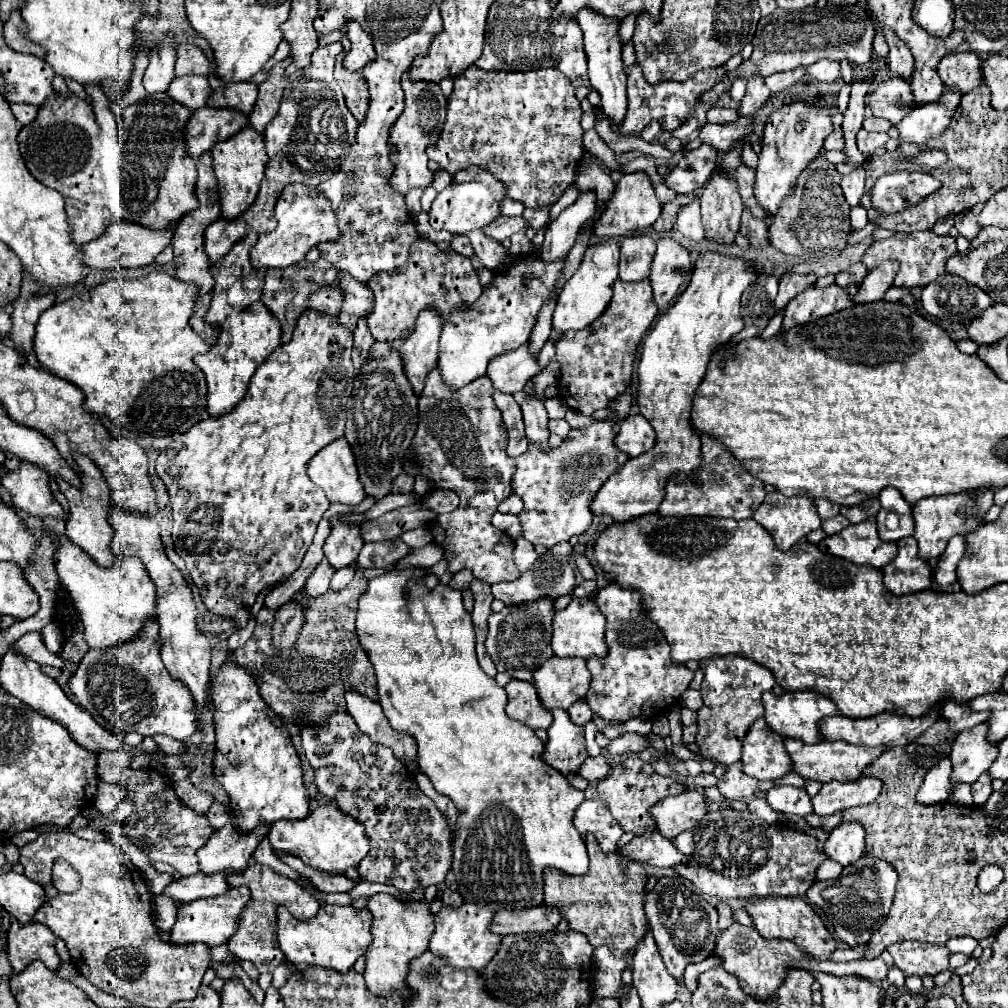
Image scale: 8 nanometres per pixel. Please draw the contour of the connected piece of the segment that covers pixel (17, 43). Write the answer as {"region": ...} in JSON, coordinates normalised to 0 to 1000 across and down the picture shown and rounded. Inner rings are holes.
{"region":[[[12,10],[10,18],[6,20],[6,24],[4,24],[4,38],[6,38],[6,44],[8,44],[12,50],[22,52],[22,54],[32,54],[32,56],[44,58],[44,48],[32,46],[32,42],[24,38],[18,10]]]}

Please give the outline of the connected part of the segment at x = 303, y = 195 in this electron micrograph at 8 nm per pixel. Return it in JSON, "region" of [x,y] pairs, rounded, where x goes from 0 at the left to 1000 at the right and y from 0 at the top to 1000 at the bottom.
{"region":[[[286,183],[282,187],[282,190],[274,200],[272,214],[276,218],[274,228],[268,232],[260,232],[248,250],[248,258],[252,266],[290,264],[302,258],[302,254],[310,244],[335,236],[335,218],[333,218],[333,210],[327,204],[327,198],[319,190],[306,187],[302,183]]]}

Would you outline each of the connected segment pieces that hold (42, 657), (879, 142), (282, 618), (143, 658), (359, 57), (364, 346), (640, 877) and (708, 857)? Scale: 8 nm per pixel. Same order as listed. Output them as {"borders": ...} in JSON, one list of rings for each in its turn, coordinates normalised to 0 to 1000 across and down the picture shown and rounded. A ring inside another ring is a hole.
{"borders":[[[[30,627],[30,629],[22,631],[20,635],[16,635],[12,639],[12,643],[16,647],[32,653],[38,659],[50,659],[50,661],[56,661],[56,663],[63,663],[63,655],[60,651],[56,651],[56,649],[52,649],[52,647],[46,645],[40,627]]],[[[851,131],[851,147],[853,147],[853,151],[855,153],[859,153],[859,155],[865,155],[867,153],[867,149],[869,147],[873,147],[873,145],[877,145],[879,141],[881,141],[881,133],[879,131]]],[[[286,596],[282,599],[282,603],[278,603],[278,607],[274,611],[272,625],[270,625],[270,635],[276,641],[288,643],[288,639],[294,635],[301,619],[302,609],[298,599],[294,596]]],[[[155,615],[147,617],[139,635],[119,639],[107,647],[87,645],[69,673],[69,685],[77,698],[105,724],[135,726],[139,730],[163,728],[175,734],[185,734],[194,724],[194,710],[190,710],[190,690],[183,679],[175,679],[167,671],[159,655],[159,629]]],[[[345,20],[343,22],[343,30],[345,30],[345,38],[349,42],[349,48],[341,56],[341,65],[345,65],[347,69],[357,69],[371,56],[369,38],[367,38],[365,32],[361,32],[361,28],[353,20]]],[[[355,315],[355,321],[353,321],[353,327],[351,327],[351,347],[349,347],[349,359],[351,359],[351,365],[355,367],[359,357],[365,353],[365,345],[371,341],[371,335],[363,323],[363,315]]],[[[585,827],[579,829],[583,849],[585,849],[585,861],[583,867],[579,869],[569,869],[556,865],[552,861],[542,861],[540,863],[540,897],[544,899],[556,899],[560,913],[565,915],[565,923],[577,925],[583,929],[587,938],[601,937],[607,942],[629,942],[635,931],[643,925],[643,915],[639,907],[639,877],[643,873],[639,857],[631,853],[623,853],[623,859],[619,857],[619,849],[615,845],[597,845],[591,837],[591,831]]],[[[728,802],[704,804],[690,821],[669,831],[671,841],[683,849],[683,859],[671,859],[669,863],[685,873],[696,887],[712,893],[722,891],[750,891],[750,889],[798,889],[804,877],[810,873],[810,861],[817,855],[819,847],[812,845],[812,833],[784,821],[782,817],[760,817],[746,806],[732,806]]]]}

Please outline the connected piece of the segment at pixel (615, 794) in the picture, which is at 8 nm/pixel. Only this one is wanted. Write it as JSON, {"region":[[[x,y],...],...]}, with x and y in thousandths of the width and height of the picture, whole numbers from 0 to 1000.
{"region":[[[633,750],[623,752],[617,758],[609,760],[607,766],[599,774],[595,774],[595,778],[593,778],[595,794],[599,794],[603,798],[607,810],[613,813],[617,823],[619,825],[629,825],[631,829],[639,827],[641,823],[651,823],[651,815],[647,813],[647,808],[645,808],[649,798],[653,798],[661,790],[675,788],[679,784],[681,782],[677,778],[651,768],[647,764],[647,760],[639,754],[635,754]]]}

